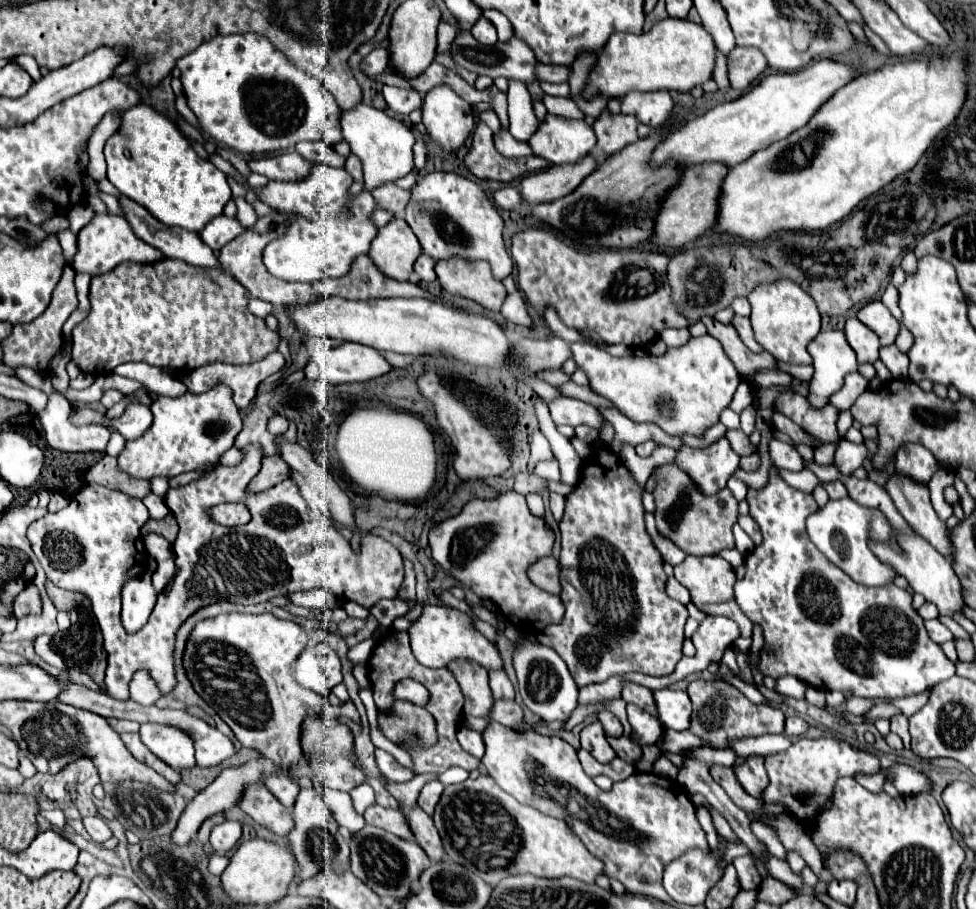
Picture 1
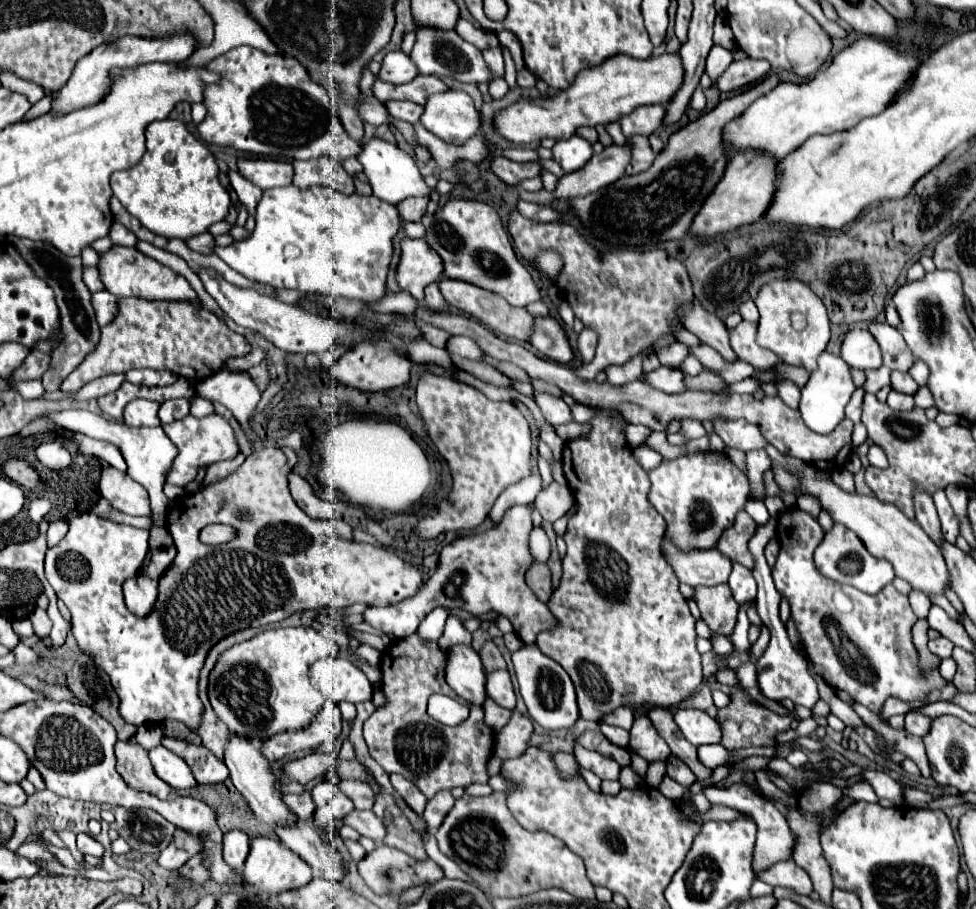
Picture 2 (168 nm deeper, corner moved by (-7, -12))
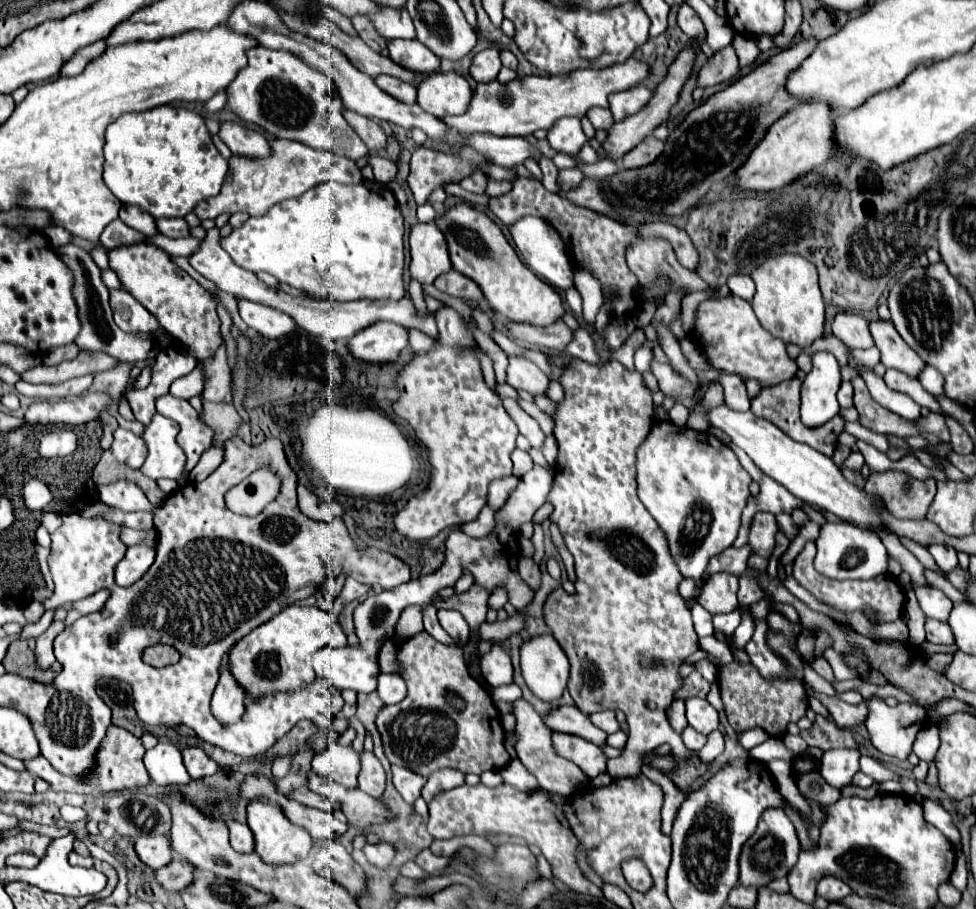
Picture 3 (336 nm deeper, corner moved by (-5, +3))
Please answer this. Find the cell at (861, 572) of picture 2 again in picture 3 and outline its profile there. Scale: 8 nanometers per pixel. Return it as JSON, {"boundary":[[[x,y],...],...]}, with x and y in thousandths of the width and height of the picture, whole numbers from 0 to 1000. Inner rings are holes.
{"boundary":[[[845,575],[835,597],[835,626],[849,637],[894,637],[909,628],[909,604],[894,584],[884,584],[870,575]]]}

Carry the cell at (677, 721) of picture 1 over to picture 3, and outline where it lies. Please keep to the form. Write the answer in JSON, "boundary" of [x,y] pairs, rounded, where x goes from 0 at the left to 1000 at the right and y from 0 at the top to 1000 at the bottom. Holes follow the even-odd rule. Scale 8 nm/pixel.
{"boundary":[[[706,767],[702,771],[704,776],[704,791],[710,802],[714,802],[720,809],[726,809],[737,800],[737,784],[731,776],[726,776],[724,769],[718,767]]]}

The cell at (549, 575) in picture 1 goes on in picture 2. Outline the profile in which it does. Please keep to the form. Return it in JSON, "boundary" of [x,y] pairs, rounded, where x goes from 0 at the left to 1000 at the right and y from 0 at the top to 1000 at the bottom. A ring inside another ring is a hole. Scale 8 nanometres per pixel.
{"boundary":[[[546,620],[540,627],[538,638],[540,638],[540,645],[548,651],[548,656],[554,662],[563,662],[567,645],[565,645],[565,627],[560,620]]]}

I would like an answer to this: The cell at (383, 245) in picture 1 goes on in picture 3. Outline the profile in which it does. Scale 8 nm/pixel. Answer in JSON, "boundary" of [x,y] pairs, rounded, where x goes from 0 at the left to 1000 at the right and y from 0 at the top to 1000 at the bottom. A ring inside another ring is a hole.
{"boundary":[[[446,245],[423,248],[419,270],[421,270],[421,294],[419,294],[419,298],[421,298],[421,305],[427,307],[429,311],[444,311],[452,300],[458,300],[462,296],[462,285],[460,285],[456,259],[452,256],[452,252]]]}

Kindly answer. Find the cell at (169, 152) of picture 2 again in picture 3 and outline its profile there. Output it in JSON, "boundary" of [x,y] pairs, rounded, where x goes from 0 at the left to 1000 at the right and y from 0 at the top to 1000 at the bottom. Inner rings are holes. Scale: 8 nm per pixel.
{"boundary":[[[173,116],[159,118],[147,124],[128,124],[120,133],[116,133],[108,144],[106,173],[106,199],[114,208],[114,212],[124,223],[147,228],[159,241],[190,239],[206,219],[218,217],[226,210],[233,190],[233,177],[220,164],[210,133],[194,120],[181,120]]]}

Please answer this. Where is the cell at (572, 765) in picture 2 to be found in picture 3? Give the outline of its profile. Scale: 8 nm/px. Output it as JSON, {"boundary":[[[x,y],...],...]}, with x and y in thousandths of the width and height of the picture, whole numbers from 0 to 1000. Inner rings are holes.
{"boundary":[[[530,769],[524,773],[526,787],[530,791],[528,795],[528,806],[532,809],[530,815],[530,833],[532,837],[550,855],[554,868],[567,872],[567,875],[587,875],[591,870],[597,870],[603,861],[603,857],[595,850],[595,846],[591,846],[591,842],[587,842],[585,837],[579,837],[577,833],[571,833],[571,828],[567,828],[567,817],[565,817],[565,802],[554,793],[552,784],[538,771],[538,769]]]}

